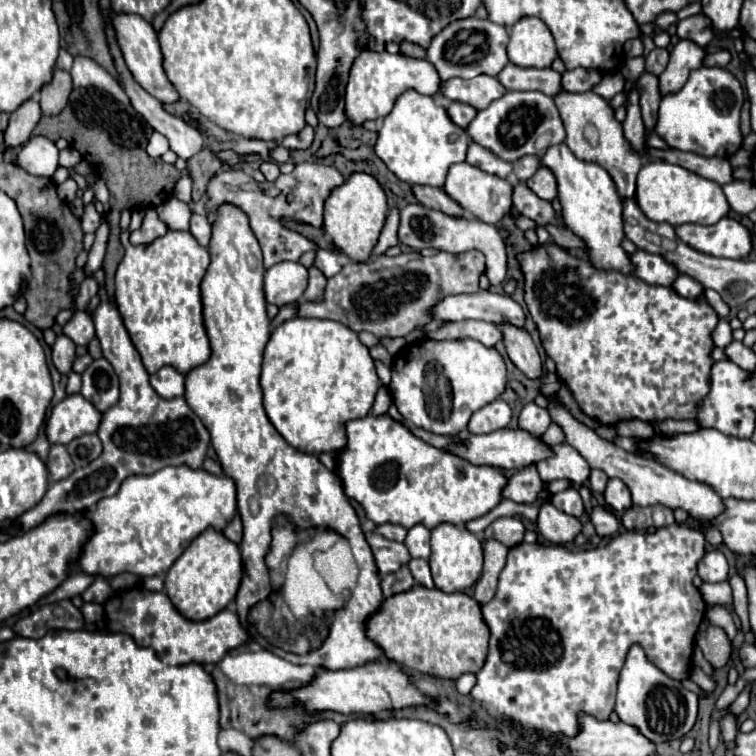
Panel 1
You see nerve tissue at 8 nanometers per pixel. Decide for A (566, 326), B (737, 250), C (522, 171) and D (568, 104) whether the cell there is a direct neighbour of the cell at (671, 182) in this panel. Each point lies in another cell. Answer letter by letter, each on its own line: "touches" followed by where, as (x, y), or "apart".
A: apart
B: touches (701, 224)
C: apart
D: touches (636, 178)

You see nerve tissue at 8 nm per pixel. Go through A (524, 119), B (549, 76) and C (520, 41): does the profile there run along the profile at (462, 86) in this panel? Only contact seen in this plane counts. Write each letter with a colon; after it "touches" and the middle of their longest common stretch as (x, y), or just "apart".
A: touches (491, 101)
B: touches (500, 83)
C: apart

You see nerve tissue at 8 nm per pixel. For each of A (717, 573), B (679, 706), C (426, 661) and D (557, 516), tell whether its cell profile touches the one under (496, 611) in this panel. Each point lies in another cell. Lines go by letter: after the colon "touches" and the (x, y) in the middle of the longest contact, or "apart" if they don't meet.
A: touches (699, 562)
B: touches (649, 660)
C: touches (488, 638)
D: touches (556, 544)

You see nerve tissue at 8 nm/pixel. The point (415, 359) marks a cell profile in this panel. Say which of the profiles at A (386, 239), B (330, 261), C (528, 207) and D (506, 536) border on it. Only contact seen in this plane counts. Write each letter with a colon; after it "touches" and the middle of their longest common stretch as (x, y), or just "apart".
A: apart
B: apart
C: apart
D: apart

